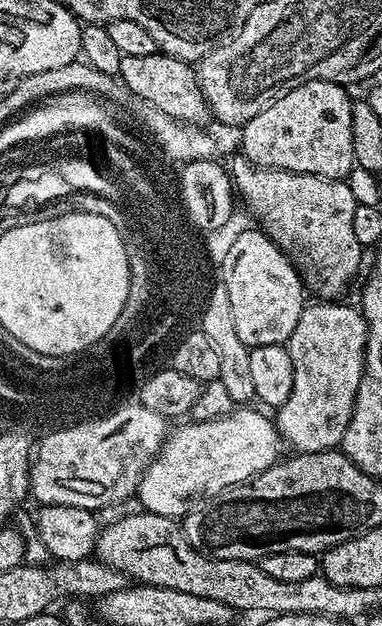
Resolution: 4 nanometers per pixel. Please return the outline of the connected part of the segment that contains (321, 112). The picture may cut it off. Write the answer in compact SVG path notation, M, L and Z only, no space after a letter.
M309 80L284 92L240 125L240 155L258 168L315 174L328 180L345 180L355 167L351 146L353 100L346 89L330 80Z

